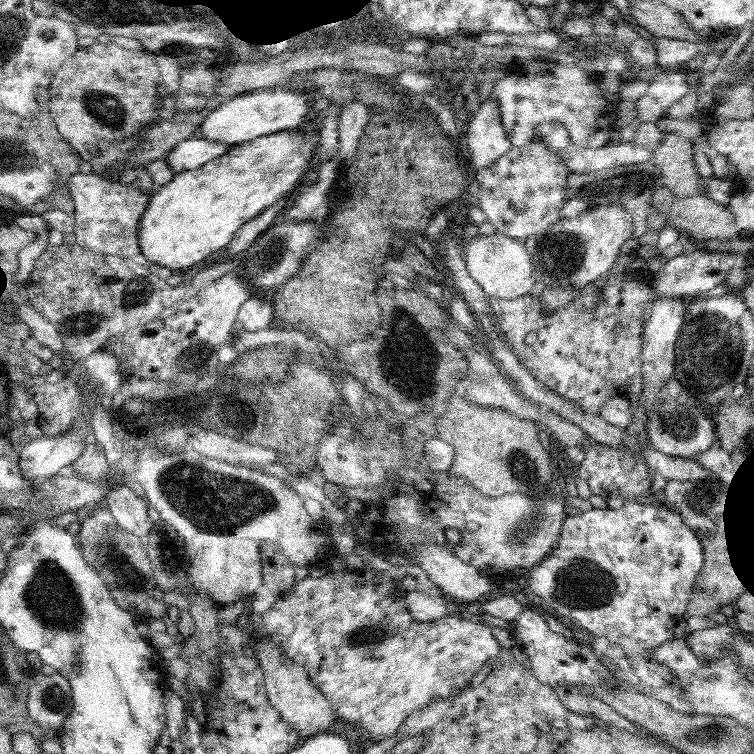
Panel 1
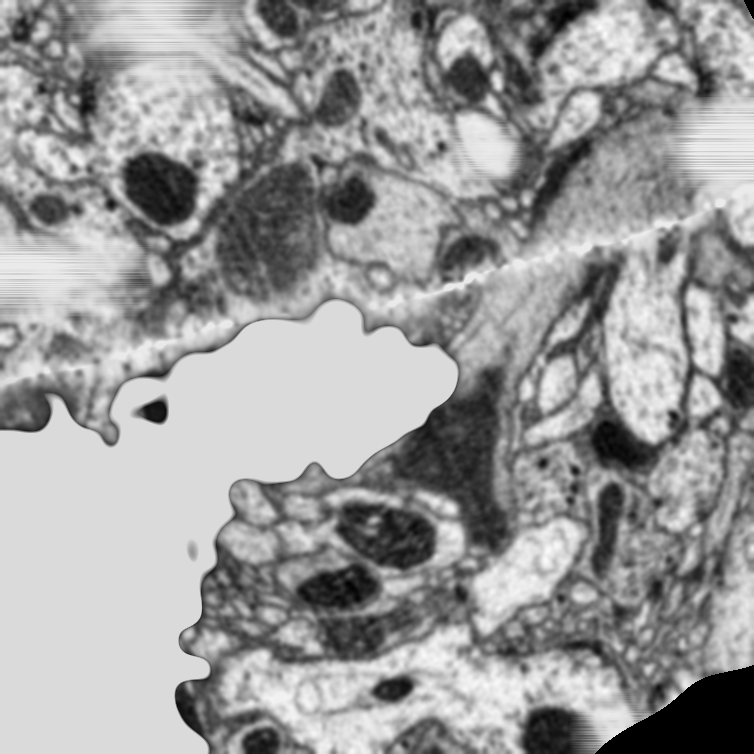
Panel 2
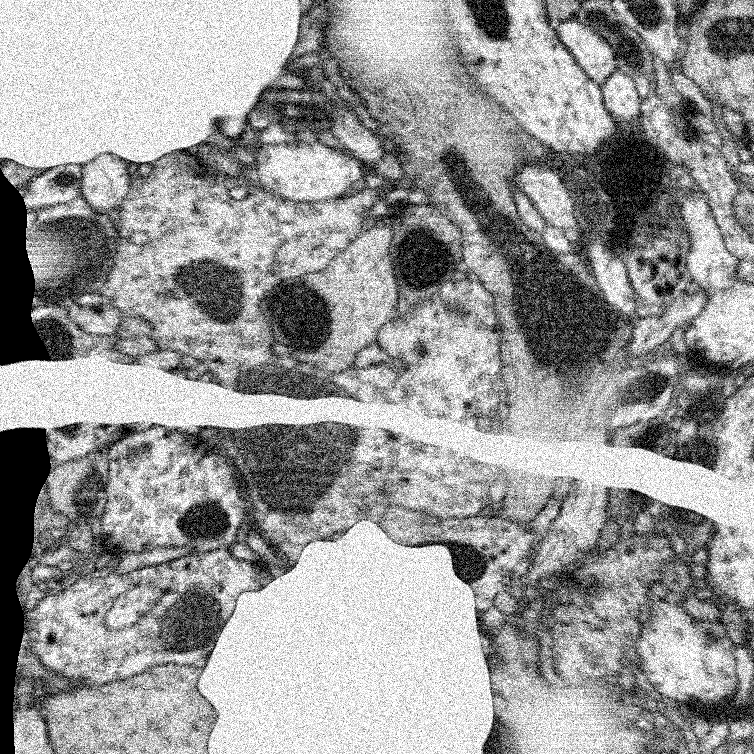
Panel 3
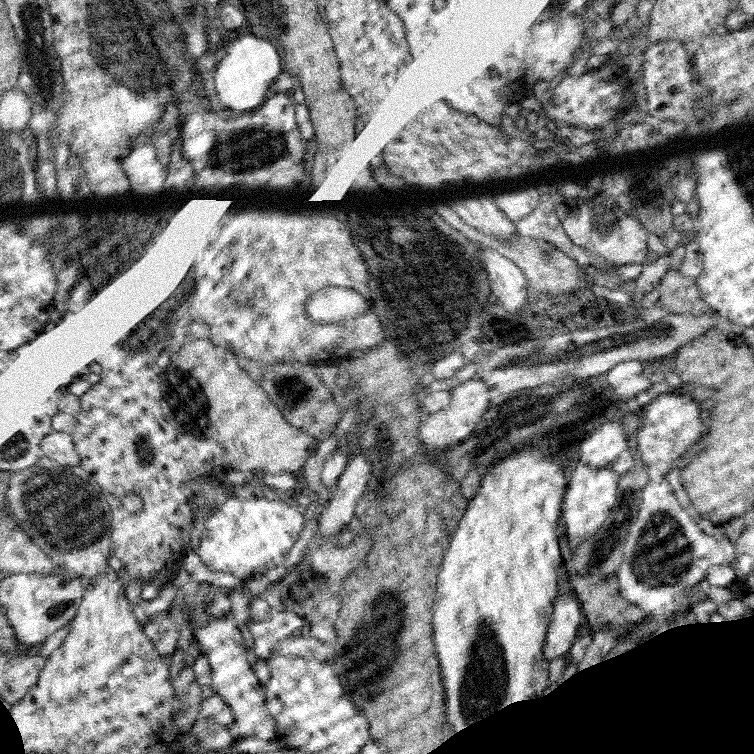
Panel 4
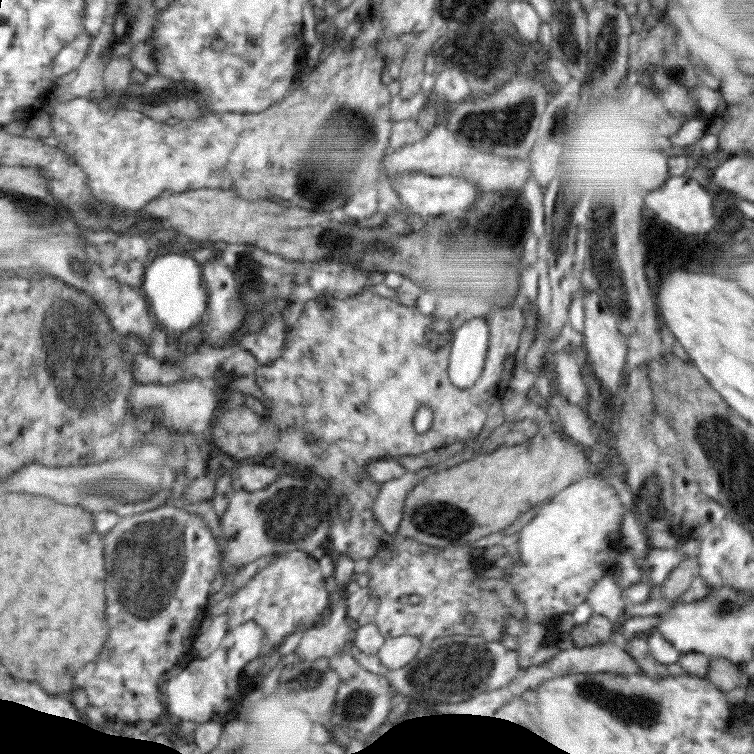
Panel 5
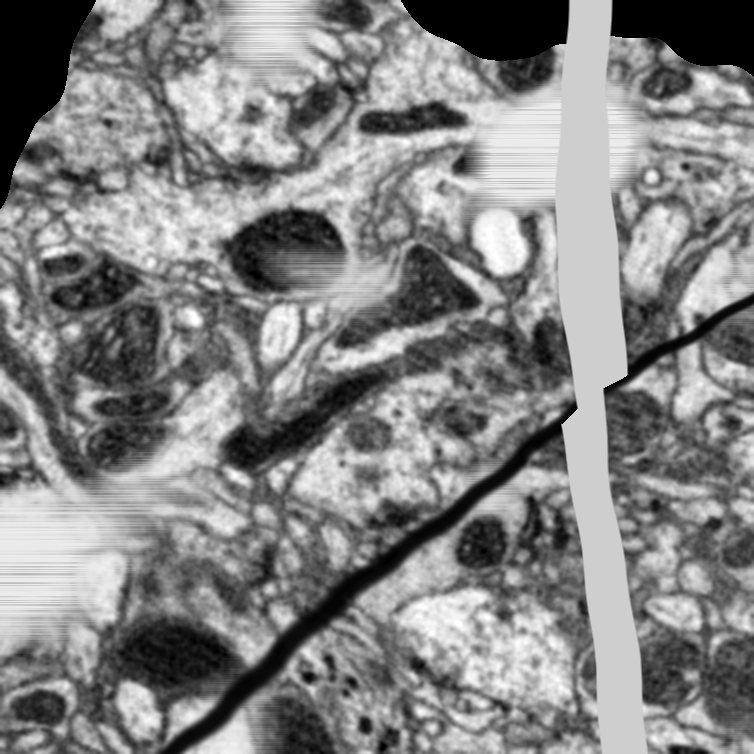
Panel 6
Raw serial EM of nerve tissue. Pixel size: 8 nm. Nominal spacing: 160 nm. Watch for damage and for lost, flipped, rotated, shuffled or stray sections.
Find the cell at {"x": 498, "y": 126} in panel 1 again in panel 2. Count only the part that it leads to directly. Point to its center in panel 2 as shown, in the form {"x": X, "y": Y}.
{"x": 586, "y": 106}

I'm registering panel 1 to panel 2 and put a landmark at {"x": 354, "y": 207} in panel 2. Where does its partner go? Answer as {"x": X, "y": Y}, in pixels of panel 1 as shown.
{"x": 514, "y": 449}

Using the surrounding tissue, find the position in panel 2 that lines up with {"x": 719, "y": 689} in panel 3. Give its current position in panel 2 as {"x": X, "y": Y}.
{"x": 214, "y": 694}

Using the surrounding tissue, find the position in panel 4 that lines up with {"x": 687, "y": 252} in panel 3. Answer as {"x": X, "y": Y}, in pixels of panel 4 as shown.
{"x": 594, "y": 321}

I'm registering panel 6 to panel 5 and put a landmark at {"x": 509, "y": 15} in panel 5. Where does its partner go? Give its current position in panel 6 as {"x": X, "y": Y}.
{"x": 77, "y": 344}

